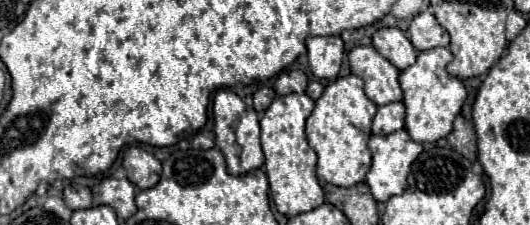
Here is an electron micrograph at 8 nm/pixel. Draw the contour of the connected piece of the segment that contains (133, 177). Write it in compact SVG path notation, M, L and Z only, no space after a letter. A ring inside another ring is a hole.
M130 146L124 152L122 166L126 170L128 180L134 186L138 186L140 190L156 186L156 182L160 180L160 174L162 174L160 160L156 160L154 154L146 152L144 148L138 148L138 146Z

